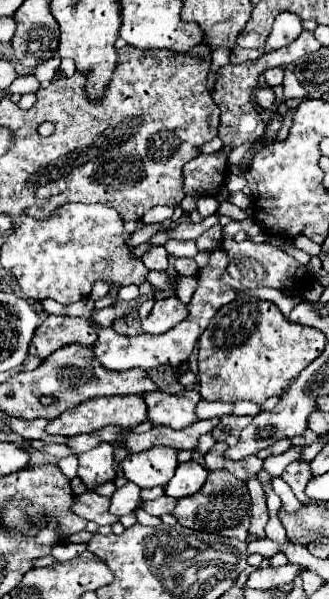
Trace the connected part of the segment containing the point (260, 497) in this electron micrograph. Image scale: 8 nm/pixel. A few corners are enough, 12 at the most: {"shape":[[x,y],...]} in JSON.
{"shape":[[256,476],[246,480],[252,496],[250,534],[264,540],[266,492]]}

